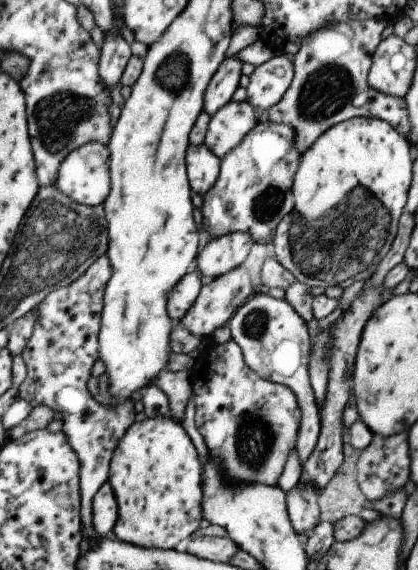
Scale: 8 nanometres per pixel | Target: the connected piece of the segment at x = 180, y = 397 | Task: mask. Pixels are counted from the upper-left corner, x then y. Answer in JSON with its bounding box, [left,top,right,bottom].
[148,369,192,422]

